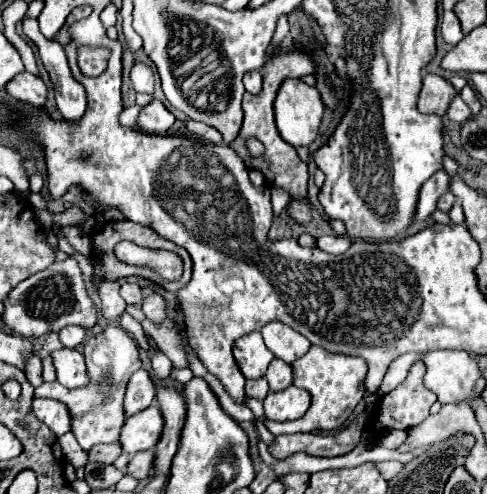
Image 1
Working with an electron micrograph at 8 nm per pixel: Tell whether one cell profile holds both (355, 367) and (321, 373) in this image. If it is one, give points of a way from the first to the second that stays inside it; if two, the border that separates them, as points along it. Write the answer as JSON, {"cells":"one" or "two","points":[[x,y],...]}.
{"cells":"one","points":[[327,364]]}

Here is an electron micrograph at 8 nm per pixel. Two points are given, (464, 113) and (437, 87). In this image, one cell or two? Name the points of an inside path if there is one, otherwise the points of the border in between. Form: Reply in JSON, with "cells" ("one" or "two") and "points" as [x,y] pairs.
{"cells":"two","points":[[445,117],[445,114],[448,112],[448,109],[450,108],[451,102],[454,100],[454,97],[456,97],[456,95],[458,94]]}

